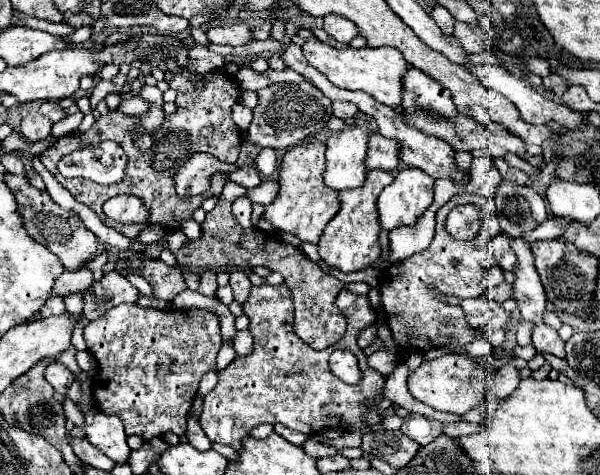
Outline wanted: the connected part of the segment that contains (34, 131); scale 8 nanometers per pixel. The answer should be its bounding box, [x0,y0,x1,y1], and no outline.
[22,111,52,143]

